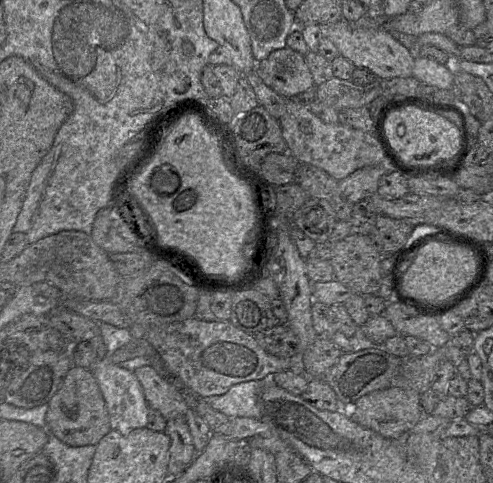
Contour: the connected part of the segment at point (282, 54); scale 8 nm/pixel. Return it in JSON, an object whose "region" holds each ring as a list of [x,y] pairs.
{"region":[[[285,47],[256,63],[255,73],[265,85],[286,99],[314,87],[305,56]]]}

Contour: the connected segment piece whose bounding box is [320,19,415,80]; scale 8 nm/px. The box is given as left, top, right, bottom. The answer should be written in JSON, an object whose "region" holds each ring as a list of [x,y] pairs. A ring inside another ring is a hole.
{"region":[[[343,19],[333,24],[320,26],[322,37],[328,38],[336,46],[340,56],[350,61],[355,67],[370,71],[377,79],[412,76],[415,55],[394,33],[386,29],[355,27],[353,23]]]}

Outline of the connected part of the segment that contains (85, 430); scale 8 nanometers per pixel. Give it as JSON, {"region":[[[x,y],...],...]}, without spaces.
{"region":[[[73,365],[48,405],[46,428],[69,446],[97,445],[111,430],[106,403],[91,370]]]}

